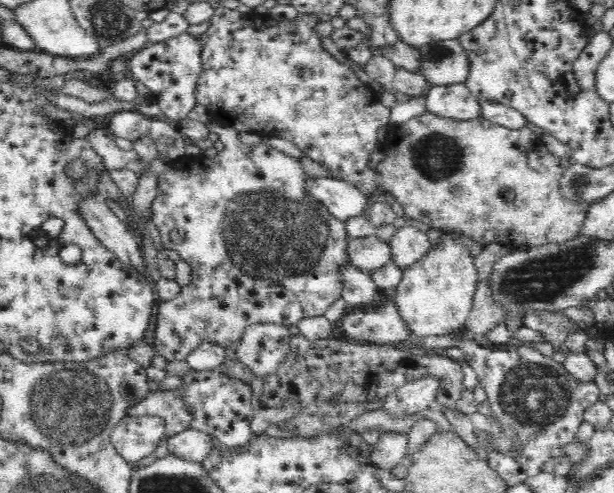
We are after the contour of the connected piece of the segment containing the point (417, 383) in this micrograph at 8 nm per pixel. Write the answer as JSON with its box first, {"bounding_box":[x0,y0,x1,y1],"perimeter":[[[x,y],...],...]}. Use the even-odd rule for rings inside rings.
{"bounding_box":[383,375,443,416],"perimeter":[[[423,375],[407,381],[388,395],[383,408],[389,410],[393,416],[403,416],[406,412],[415,414],[433,407],[443,382],[443,378],[438,375]]]}

